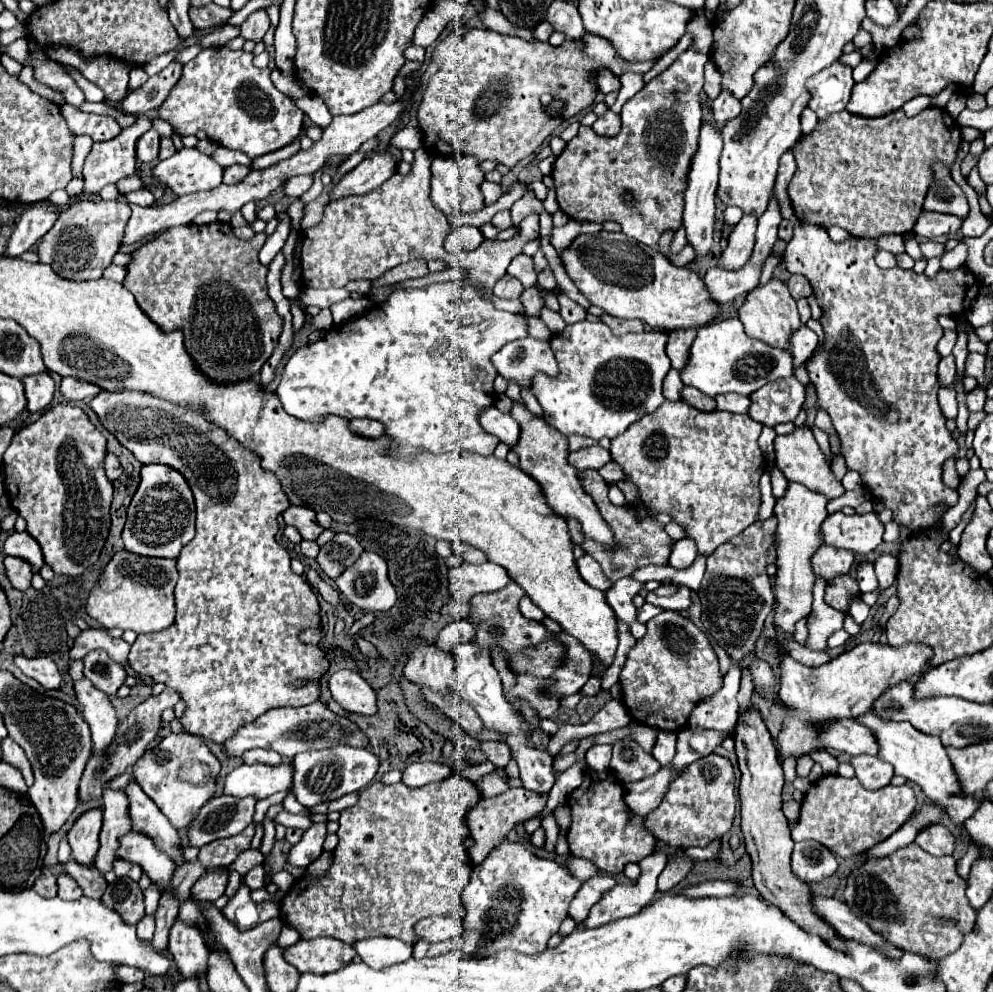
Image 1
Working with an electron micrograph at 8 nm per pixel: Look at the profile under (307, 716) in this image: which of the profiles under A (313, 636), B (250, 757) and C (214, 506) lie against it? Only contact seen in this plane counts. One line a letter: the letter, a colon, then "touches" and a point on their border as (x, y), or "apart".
A: apart
B: touches (266, 748)
C: touches (265, 712)

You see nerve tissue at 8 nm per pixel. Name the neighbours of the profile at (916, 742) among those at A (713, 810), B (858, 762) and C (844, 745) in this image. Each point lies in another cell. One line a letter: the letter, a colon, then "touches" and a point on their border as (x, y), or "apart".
A: apart
B: touches (886, 762)
C: touches (872, 732)

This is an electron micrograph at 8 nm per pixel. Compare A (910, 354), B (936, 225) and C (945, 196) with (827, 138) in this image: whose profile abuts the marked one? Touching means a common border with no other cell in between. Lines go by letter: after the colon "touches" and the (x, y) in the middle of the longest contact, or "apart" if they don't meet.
A: touches (811, 224)
B: touches (916, 220)
C: touches (933, 178)

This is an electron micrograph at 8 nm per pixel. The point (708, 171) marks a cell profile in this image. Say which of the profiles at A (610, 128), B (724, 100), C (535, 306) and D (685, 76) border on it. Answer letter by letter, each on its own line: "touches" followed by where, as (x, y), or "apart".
A: apart
B: touches (716, 125)
C: apart
D: touches (688, 173)

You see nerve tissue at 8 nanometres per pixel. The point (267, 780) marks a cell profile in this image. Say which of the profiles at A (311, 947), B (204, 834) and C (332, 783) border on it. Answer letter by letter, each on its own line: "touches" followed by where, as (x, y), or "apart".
A: apart
B: touches (242, 797)
C: touches (293, 771)

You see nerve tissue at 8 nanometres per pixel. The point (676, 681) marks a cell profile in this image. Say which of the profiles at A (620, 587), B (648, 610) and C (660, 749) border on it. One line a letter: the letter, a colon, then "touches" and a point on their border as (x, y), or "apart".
A: touches (644, 633)
B: touches (655, 616)
C: touches (667, 730)

